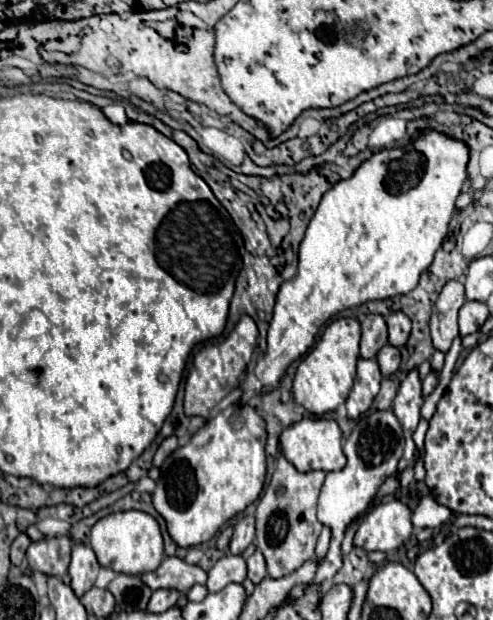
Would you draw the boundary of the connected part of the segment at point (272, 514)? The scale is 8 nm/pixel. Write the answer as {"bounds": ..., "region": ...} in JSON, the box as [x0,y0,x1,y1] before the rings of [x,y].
{"bounds":[257,456,325,578],"region":[[[283,456],[277,460],[277,468],[269,486],[257,502],[257,548],[263,552],[267,562],[267,572],[273,578],[283,578],[295,572],[303,562],[315,556],[315,544],[321,534],[323,524],[317,520],[317,498],[321,492],[321,484],[325,480],[325,472],[297,472]]]}

